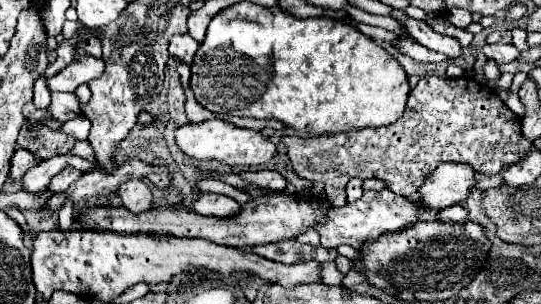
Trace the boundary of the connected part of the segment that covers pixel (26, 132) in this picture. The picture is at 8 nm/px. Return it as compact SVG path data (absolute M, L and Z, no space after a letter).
M26 105L24 125L18 135L18 145L32 151L38 159L50 159L54 155L70 153L70 149L74 147L74 137L42 125L40 119L30 117L30 113L34 113L34 107Z

